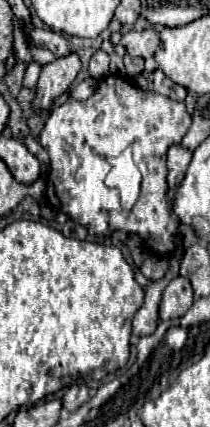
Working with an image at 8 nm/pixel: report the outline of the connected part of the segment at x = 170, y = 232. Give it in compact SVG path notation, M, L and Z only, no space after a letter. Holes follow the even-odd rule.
M105 76L87 102L69 98L51 110L43 126L39 140L49 152L51 162L45 190L49 204L67 214L73 222L85 226L93 236L109 236L111 230L133 232L145 242L155 242L149 244L153 252L169 256L177 244L179 224L171 220L167 206L165 160L169 146L181 142L189 124L191 116L187 114L185 104L171 102L157 92L141 90L133 86L127 76ZM119 150L131 150L131 158L143 174L143 198L139 198L131 212L123 210L119 190L105 182L113 168L109 158L119 156Z

